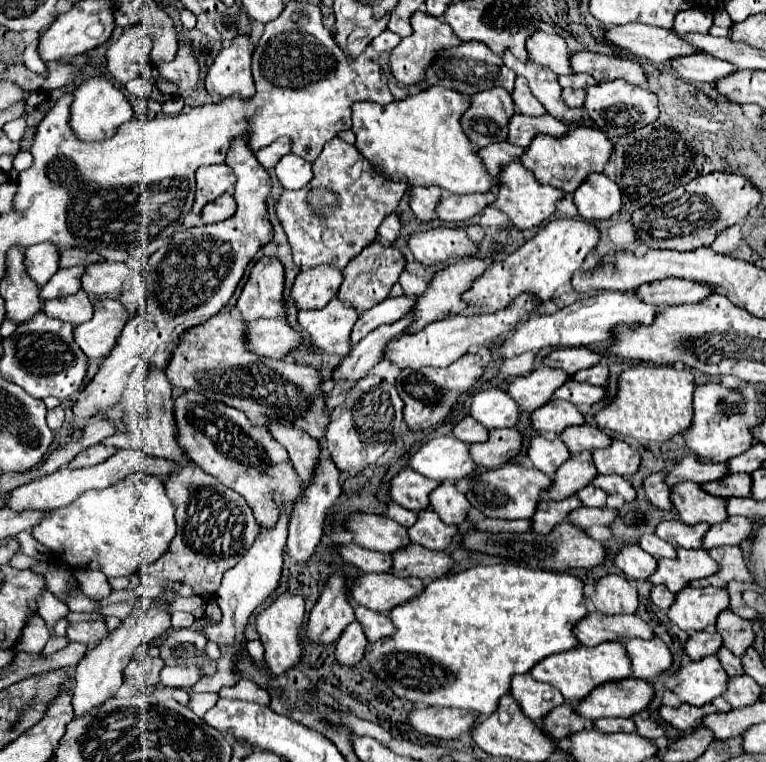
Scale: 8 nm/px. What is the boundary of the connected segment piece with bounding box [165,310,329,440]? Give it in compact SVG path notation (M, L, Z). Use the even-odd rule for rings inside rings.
M221 310L205 324L185 330L173 348L169 366L165 368L169 382L177 388L203 392L203 396L209 396L211 400L225 402L245 412L253 424L265 426L269 416L275 422L299 426L309 436L321 440L329 418L323 412L325 402L321 398L323 388L317 370L249 352L243 344L245 326L245 320ZM311 396L317 408L313 408Z

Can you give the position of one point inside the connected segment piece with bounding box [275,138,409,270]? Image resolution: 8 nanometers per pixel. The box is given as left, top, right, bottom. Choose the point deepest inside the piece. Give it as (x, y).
(329, 221)

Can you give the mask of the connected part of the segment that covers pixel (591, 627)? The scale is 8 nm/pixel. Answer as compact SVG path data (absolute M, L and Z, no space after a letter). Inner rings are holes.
M587 612L573 628L575 638L583 646L597 646L605 640L619 640L621 636L651 638L653 632L637 614L599 614Z

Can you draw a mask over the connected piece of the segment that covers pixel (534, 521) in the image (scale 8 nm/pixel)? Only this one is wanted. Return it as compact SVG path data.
M569 496L565 500L559 500L559 502L549 502L549 500L541 500L537 504L537 510L531 518L531 530L537 532L537 534L545 534L549 532L555 524L563 522L565 516L579 508L581 502L577 500L577 496Z

